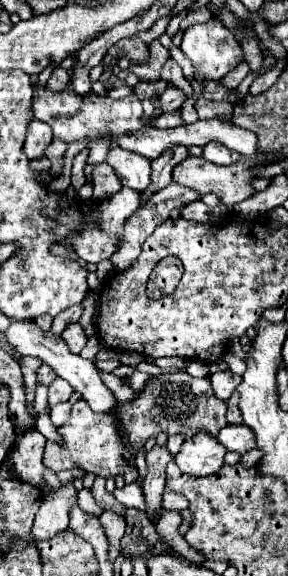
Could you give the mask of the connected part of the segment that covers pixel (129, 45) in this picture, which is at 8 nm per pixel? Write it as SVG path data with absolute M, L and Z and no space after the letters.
M129 36L129 38L123 38L121 42L117 42L117 44L103 56L103 60L101 60L103 72L112 72L110 68L111 61L115 56L119 56L119 54L127 56L129 60L133 60L133 62L137 62L137 64L141 64L141 66L149 64L149 48L147 48L137 36Z

